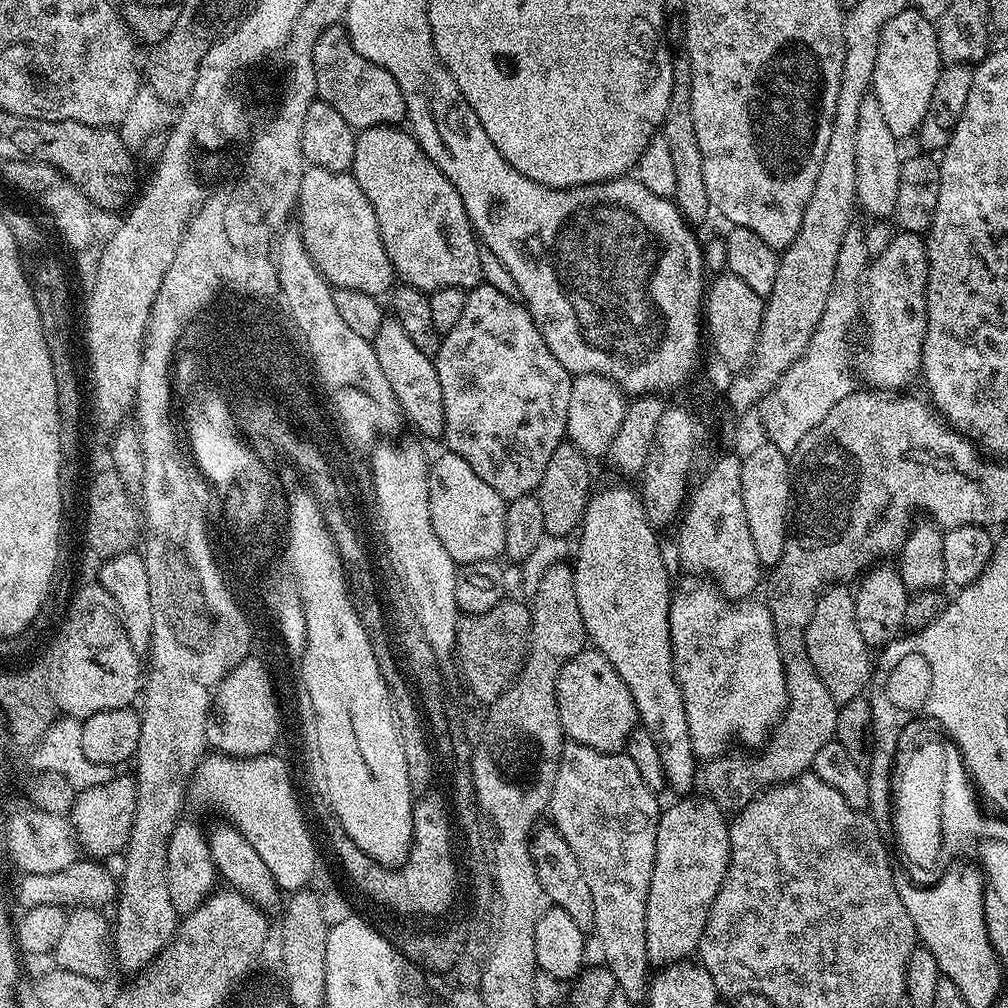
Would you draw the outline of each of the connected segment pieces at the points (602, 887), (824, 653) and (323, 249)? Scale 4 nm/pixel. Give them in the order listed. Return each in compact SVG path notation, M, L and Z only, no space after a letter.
M571 742L565 743L560 761L556 767L556 777L552 783L552 798L550 801L550 820L556 825L556 829L566 840L566 846L574 850L574 858L578 858L578 866L582 866L582 874L586 878L586 886L590 886L590 895L594 898L594 926L592 932L596 940L600 943L600 952L604 955L603 963L614 974L618 986L626 994L626 998L633 1002L643 1001L648 995L650 987L650 961L646 954L646 906L648 905L648 895L650 894L650 878L654 870L654 854L656 853L656 827L660 821L662 804L656 801L657 793L646 782L642 782L642 774L638 774L634 762L623 751L619 752L599 752L593 748L587 748L581 744Z
M829 585L820 593L806 628L806 650L812 669L822 679L837 705L852 701L863 693L871 683L874 667L871 649L859 633L854 600L855 595L847 585Z
M305 167L298 197L298 231L310 258L333 289L358 290L383 297L393 287L392 263L382 244L374 206L362 194L362 186L348 172Z

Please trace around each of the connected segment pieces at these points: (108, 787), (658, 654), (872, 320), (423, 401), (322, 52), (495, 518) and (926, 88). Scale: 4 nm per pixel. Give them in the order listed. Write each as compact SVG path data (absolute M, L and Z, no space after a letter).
M113 775L110 782L83 789L70 813L70 823L79 851L88 858L112 856L127 845L136 813L136 782L131 775Z
M612 484L601 492L600 489L593 491L588 497L584 522L578 529L580 545L574 548L576 564L571 565L574 594L578 594L578 610L582 610L582 622L591 647L603 654L614 670L618 670L618 678L626 682L634 698L639 723L650 734L650 738L654 738L654 746L658 746L665 785L680 792L676 794L688 794L693 791L692 783L698 780L698 758L692 749L686 726L686 710L672 669L668 622L668 602L672 588L668 586L668 568L660 557L660 544L656 541L655 531L657 529L644 512L644 504L635 487Z
M919 232L895 233L896 237L881 250L880 256L871 257L866 273L866 291L862 296L862 312L868 316L868 349L860 356L860 372L869 389L889 394L904 390L921 371L922 350L926 338L926 282L928 281L928 245Z
M386 318L378 334L371 341L378 354L382 374L386 374L386 382L390 382L390 390L394 390L394 398L398 402L403 419L407 423L409 420L424 436L443 437L442 386L438 382L433 357L422 354L422 350L418 350L418 346L410 342L406 330L402 330L402 326L395 318Z
M343 23L322 30L322 38L314 42L314 82L317 97L334 106L351 128L363 130L383 124L400 126L405 123L408 111L398 82L394 82L382 66L370 62L370 58L362 58L362 54L354 50Z
M447 450L441 452L441 456L437 460L433 459L429 467L430 522L433 523L438 541L442 542L442 546L457 565L496 560L504 551L506 502L496 493L494 486L486 486L486 482L482 482L482 478L478 478L478 474L474 474L474 470L466 466L466 461L458 458L458 454Z
M915 7L902 10L886 26L880 35L878 62L874 62L874 78L871 95L875 96L890 134L898 138L915 137L926 118L930 98L934 95L934 82L942 67L936 29Z

